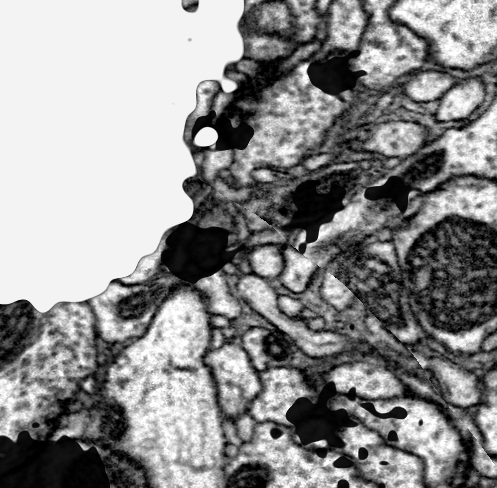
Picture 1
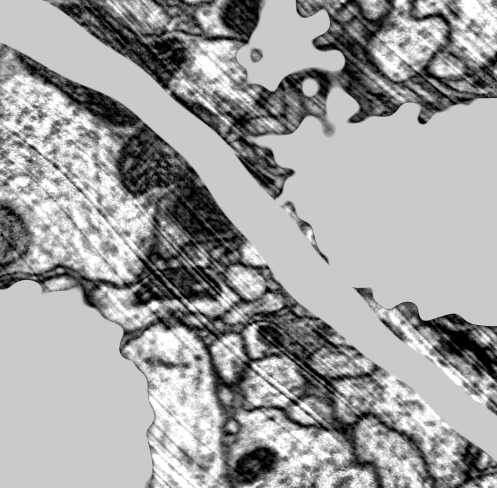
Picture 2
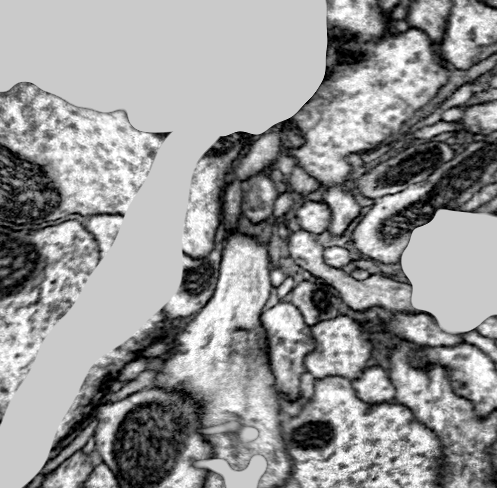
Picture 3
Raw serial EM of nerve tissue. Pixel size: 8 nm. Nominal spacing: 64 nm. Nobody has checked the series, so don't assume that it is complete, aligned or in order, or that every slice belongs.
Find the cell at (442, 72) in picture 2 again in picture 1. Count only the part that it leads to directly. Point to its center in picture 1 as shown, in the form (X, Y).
(427, 86)

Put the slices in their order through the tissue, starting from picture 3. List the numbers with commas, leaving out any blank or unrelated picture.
3, 1, 2

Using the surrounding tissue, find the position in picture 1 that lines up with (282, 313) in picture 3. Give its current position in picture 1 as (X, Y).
(229, 356)

